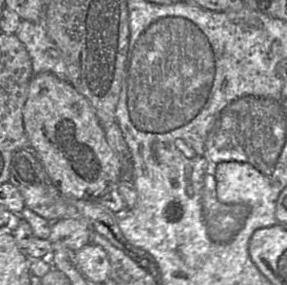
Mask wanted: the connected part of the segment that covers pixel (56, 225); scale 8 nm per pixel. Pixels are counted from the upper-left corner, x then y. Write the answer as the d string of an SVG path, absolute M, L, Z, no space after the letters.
M68 218L56 220L51 223L48 240L53 248L66 247L76 251L90 243L92 231L85 219Z

